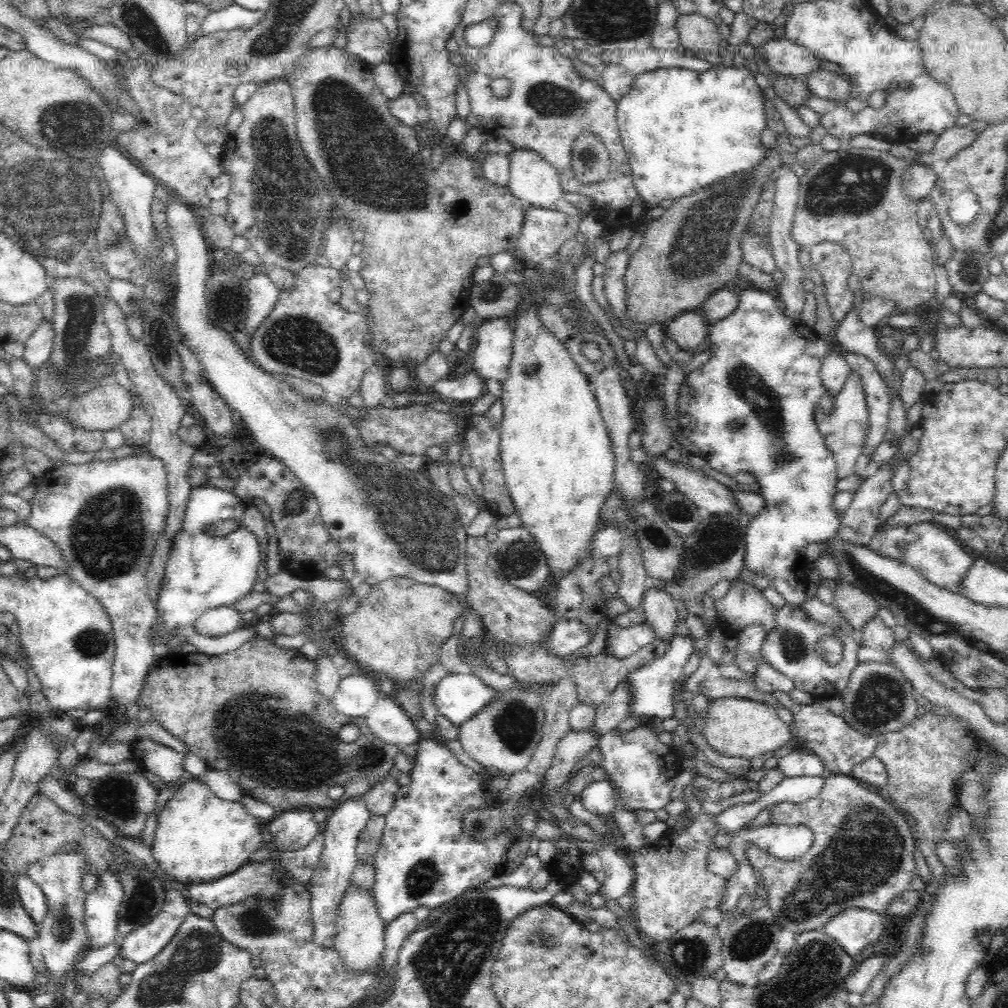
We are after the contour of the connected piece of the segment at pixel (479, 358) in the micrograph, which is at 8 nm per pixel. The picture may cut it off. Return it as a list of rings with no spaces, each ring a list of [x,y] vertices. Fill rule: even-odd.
[[[507,317],[492,319],[479,323],[473,335],[477,343],[474,348],[473,369],[484,380],[498,380],[502,382],[508,374],[510,354],[512,354],[512,324]]]

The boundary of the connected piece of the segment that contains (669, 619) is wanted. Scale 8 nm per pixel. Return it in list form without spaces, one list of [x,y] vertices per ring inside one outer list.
[[[649,585],[645,592],[641,605],[646,613],[645,623],[653,630],[656,640],[669,646],[676,636],[677,623],[680,622],[678,608],[673,599],[660,590],[659,585]]]

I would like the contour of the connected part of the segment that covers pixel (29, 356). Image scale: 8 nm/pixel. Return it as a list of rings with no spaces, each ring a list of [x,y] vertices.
[[[44,318],[25,342],[23,359],[34,369],[49,360],[55,343],[53,320]]]

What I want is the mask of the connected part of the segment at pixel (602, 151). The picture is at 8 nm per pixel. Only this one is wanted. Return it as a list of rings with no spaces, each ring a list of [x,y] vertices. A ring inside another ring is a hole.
[[[581,131],[573,139],[570,151],[572,173],[579,184],[600,184],[608,178],[610,152],[598,135]]]

